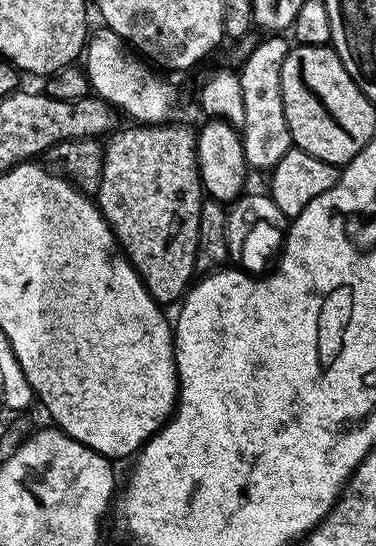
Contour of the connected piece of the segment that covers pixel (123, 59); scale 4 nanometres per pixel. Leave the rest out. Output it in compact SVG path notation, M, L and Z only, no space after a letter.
M98 28L90 30L85 46L86 84L95 88L92 89L94 96L107 102L122 116L124 113L125 116L132 117L132 122L144 125L164 124L170 118L167 116L170 115L171 104L175 101L175 93L171 90L170 83L165 78L158 77L154 73L156 70L142 56L136 55L131 46L112 29Z

